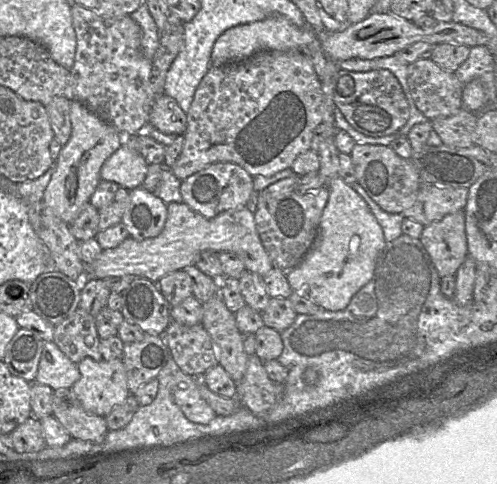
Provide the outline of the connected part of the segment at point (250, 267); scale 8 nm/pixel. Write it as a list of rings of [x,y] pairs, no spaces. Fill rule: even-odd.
[[[173,202],[167,205],[166,223],[158,236],[145,240],[128,237],[117,247],[103,250],[91,265],[87,265],[87,274],[97,279],[135,275],[158,282],[173,271],[194,265],[204,250],[234,252],[241,257],[246,270],[262,277],[273,268],[256,229],[254,212],[248,206],[206,218],[184,202]]]

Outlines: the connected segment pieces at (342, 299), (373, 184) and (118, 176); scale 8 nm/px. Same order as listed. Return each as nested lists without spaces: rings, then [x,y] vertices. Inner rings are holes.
[[[340,176],[327,182],[328,202],[321,215],[317,236],[300,263],[286,273],[293,291],[315,302],[322,309],[344,310],[351,298],[373,277],[378,255],[386,245],[382,227],[369,209],[365,200]]]
[[[359,143],[353,147],[350,157],[357,182],[381,209],[388,213],[402,213],[413,205],[422,184],[418,171],[410,159],[400,157],[391,146]]]
[[[121,136],[120,147],[101,167],[101,180],[111,181],[129,191],[142,187],[148,170],[148,163],[137,150],[133,136]]]

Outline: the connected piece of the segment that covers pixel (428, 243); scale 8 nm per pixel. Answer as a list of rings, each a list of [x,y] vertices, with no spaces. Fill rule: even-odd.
[[[464,210],[424,226],[419,239],[440,278],[455,275],[468,255]]]

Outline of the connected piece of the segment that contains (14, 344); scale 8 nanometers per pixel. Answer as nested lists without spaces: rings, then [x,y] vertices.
[[[19,328],[8,343],[3,358],[10,373],[33,383],[45,342],[31,331]]]

